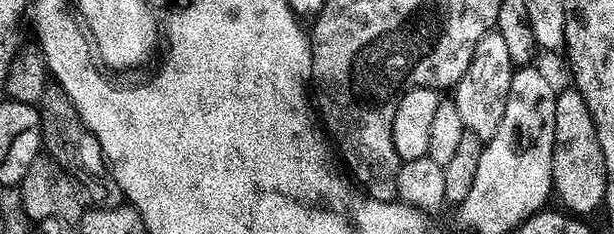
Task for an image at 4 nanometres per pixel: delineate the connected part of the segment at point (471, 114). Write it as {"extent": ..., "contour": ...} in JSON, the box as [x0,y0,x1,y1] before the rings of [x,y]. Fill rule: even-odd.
{"extent":[452,32,516,140],"contour":[[[487,32],[476,44],[476,52],[472,52],[472,60],[464,76],[460,76],[457,86],[452,90],[454,103],[460,111],[460,120],[464,120],[469,133],[488,140],[496,132],[496,128],[500,128],[515,69],[516,63],[508,56],[504,36],[500,36],[497,32]]]}

